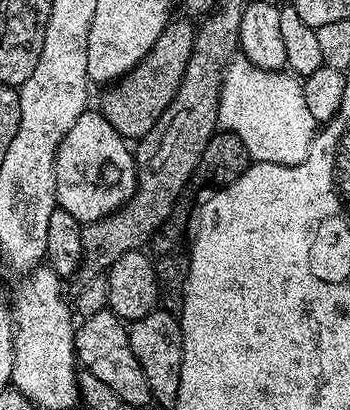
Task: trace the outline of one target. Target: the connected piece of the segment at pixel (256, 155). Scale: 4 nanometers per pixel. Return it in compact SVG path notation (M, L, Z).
M242 56L228 62L223 71L218 125L228 134L236 134L252 162L285 166L305 160L317 133L317 124L305 105L302 81L283 70L263 70Z

